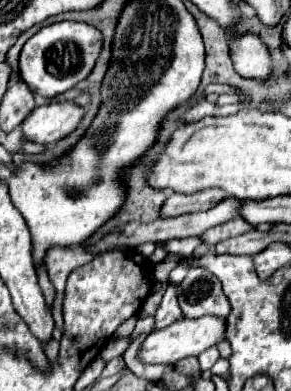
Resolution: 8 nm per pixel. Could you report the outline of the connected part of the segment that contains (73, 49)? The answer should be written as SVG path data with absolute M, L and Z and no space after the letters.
M55 22L51 26L41 28L23 46L19 56L21 78L35 94L51 100L63 94L65 90L73 88L77 82L85 80L93 72L101 50L103 50L103 34L95 26L83 22Z

